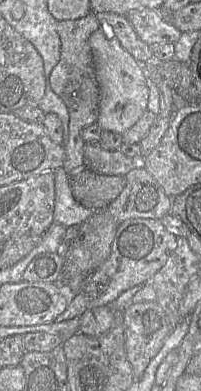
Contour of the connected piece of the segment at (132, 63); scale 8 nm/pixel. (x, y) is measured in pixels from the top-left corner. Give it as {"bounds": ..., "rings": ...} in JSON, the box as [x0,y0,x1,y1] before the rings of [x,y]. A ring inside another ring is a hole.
{"bounds":[89,27,149,134],"rings":[[[99,27],[89,39],[96,79],[99,87],[99,115],[97,123],[102,130],[124,134],[147,110],[149,87],[144,66],[127,52],[120,42],[104,34]]]}

